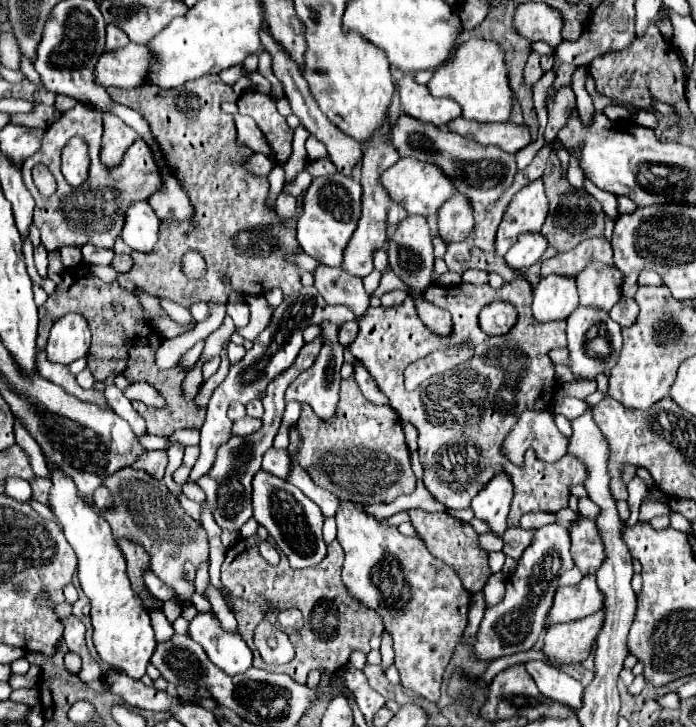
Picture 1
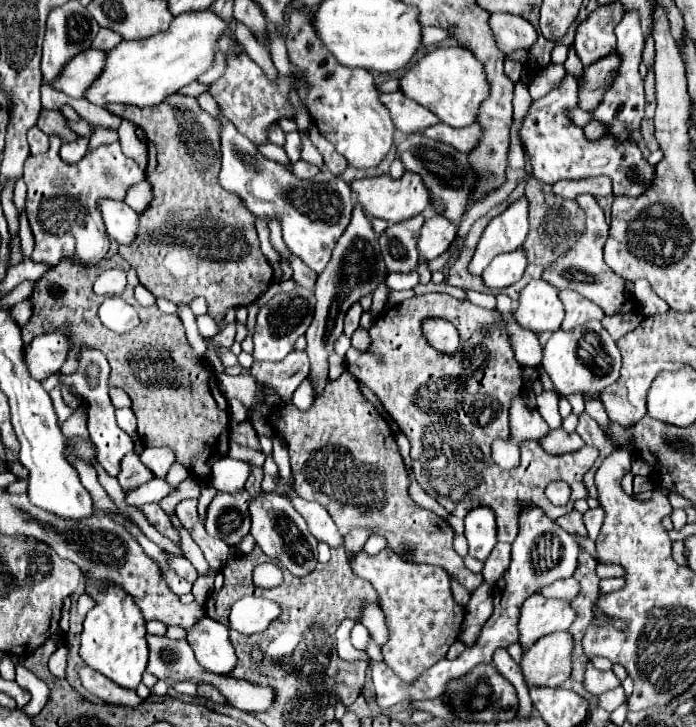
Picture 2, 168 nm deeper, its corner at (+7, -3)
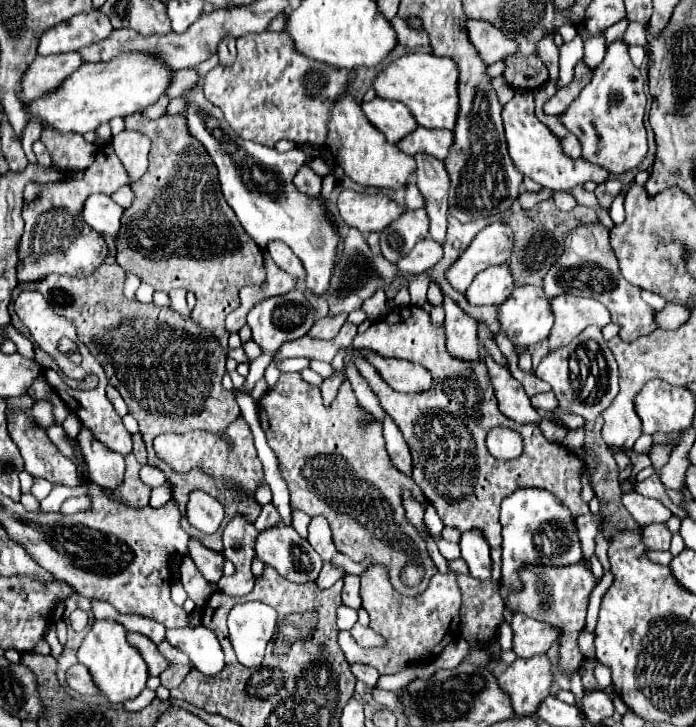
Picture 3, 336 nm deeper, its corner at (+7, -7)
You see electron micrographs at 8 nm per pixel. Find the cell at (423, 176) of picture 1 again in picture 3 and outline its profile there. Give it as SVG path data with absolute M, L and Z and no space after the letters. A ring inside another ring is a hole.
M353 189L341 191L337 207L341 219L363 233L383 231L389 223L393 223L407 211L397 201L389 199L385 193L367 195L367 193L357 193Z

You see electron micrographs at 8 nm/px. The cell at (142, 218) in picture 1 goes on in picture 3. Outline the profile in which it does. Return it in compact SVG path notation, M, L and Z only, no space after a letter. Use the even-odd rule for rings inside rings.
M95 193L85 201L83 219L91 229L99 231L101 235L115 237L121 227L121 217L123 217L123 207L119 207L111 197L103 193Z

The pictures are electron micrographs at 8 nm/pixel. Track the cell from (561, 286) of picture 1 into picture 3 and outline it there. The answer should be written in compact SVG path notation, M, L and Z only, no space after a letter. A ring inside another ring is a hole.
M515 287L505 303L499 307L501 329L515 345L531 347L547 339L553 327L551 301L541 287Z

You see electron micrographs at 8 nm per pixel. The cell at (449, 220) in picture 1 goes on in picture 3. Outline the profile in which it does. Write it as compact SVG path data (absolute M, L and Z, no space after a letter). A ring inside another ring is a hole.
M427 237L423 241L419 241L415 245L415 249L411 251L411 255L407 255L407 259L401 259L397 263L397 267L407 273L423 273L423 271L435 267L441 257L443 257L443 245L435 243L431 237Z

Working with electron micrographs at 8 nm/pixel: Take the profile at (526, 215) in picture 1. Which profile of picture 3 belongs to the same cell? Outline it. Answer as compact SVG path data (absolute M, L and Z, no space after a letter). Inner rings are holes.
M491 223L487 225L471 245L463 251L463 255L447 269L449 283L465 293L475 275L491 265L503 265L511 257L513 249L513 231L507 223Z

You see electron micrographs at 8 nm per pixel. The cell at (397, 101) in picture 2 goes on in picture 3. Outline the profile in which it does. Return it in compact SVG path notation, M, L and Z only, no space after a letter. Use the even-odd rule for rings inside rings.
M375 97L373 101L363 103L363 113L379 131L385 133L389 143L399 143L399 139L419 127L419 123L413 119L413 113L399 101Z

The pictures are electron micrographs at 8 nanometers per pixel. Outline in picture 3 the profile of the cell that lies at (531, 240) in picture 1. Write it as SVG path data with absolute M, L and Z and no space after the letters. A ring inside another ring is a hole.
M503 263L503 265L487 267L485 271L481 271L473 279L465 295L475 305L499 305L511 295L513 289L515 289L513 273L509 265Z

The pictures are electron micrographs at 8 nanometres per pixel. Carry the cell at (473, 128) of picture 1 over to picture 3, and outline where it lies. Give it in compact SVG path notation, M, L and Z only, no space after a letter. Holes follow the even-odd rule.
M417 127L411 135L399 141L399 147L407 155L429 153L429 155L435 155L437 159L445 159L453 141L455 141L453 131L433 131L427 127Z

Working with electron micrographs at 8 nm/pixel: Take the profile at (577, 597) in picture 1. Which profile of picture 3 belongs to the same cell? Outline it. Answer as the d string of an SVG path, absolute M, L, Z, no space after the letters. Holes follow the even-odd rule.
M515 613L511 621L511 629L515 633L513 637L513 651L517 657L533 657L543 655L559 637L559 629L547 625L545 621L537 621L529 615Z

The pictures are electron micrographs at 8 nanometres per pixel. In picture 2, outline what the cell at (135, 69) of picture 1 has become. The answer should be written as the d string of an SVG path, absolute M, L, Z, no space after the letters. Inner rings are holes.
M97 49L81 51L79 55L75 55L75 59L71 59L71 63L67 63L67 67L63 67L59 79L53 79L49 85L69 97L83 97L85 89L103 71L105 57L107 55Z

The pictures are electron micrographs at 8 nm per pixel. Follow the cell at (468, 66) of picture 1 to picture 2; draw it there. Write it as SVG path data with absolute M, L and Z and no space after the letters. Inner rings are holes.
M459 45L455 47L439 47L427 55L423 55L401 79L399 91L419 105L427 107L439 121L451 127L465 127L475 121L481 101L489 93L487 77L483 65L475 59L475 55Z

